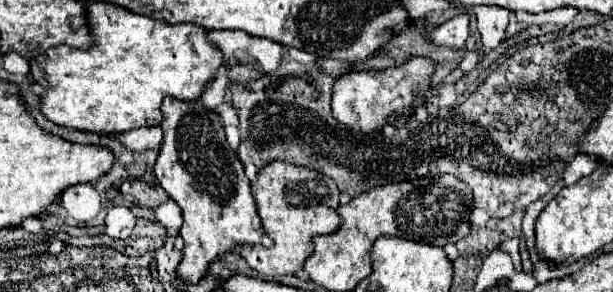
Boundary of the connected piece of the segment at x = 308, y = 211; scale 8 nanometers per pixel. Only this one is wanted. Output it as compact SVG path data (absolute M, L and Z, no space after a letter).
M282 161L268 163L262 167L252 181L252 195L256 201L258 215L262 219L262 227L268 237L274 241L270 249L262 245L244 245L240 251L242 259L262 275L292 275L302 269L306 257L312 255L314 245L312 237L322 233L334 233L340 225L340 217L336 213L338 203L338 187L336 183L318 171L308 167L288 165Z

